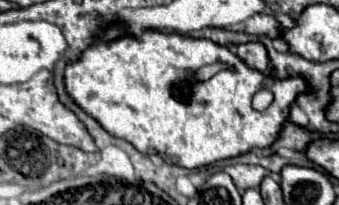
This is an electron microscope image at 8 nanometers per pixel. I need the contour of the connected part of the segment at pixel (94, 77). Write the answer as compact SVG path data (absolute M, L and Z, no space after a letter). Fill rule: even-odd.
M152 29L144 31L140 37L126 35L108 43L92 43L74 63L66 65L64 87L74 99L74 103L80 105L80 109L84 109L84 113L88 113L90 117L96 117L96 121L100 121L100 125L104 125L108 133L130 141L136 149L140 149L140 153L158 153L168 163L186 169L198 169L220 159L236 157L250 151L252 147L264 149L272 145L278 139L282 123L288 119L288 109L294 103L296 95L308 91L304 79L290 77L282 81L274 75L254 71L244 61L240 61L228 47L222 47L214 41L192 39L188 35L178 33L160 33ZM218 61L232 65L236 73L228 73L228 69L222 69L220 73L216 73L216 77L210 77L208 81L190 81L200 67ZM260 89L270 89L274 93L274 101L266 111L256 113L250 101Z

